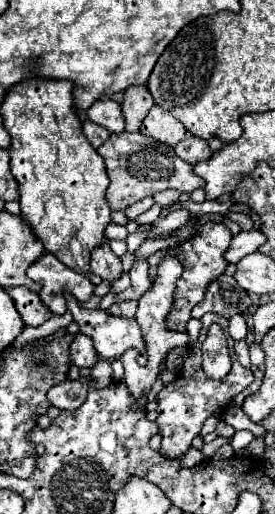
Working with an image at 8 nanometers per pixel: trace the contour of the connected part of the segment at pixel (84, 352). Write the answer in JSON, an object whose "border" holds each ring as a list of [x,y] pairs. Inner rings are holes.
{"border":[[[74,335],[74,341],[70,343],[70,361],[78,367],[92,367],[96,363],[96,351],[88,335]]]}

